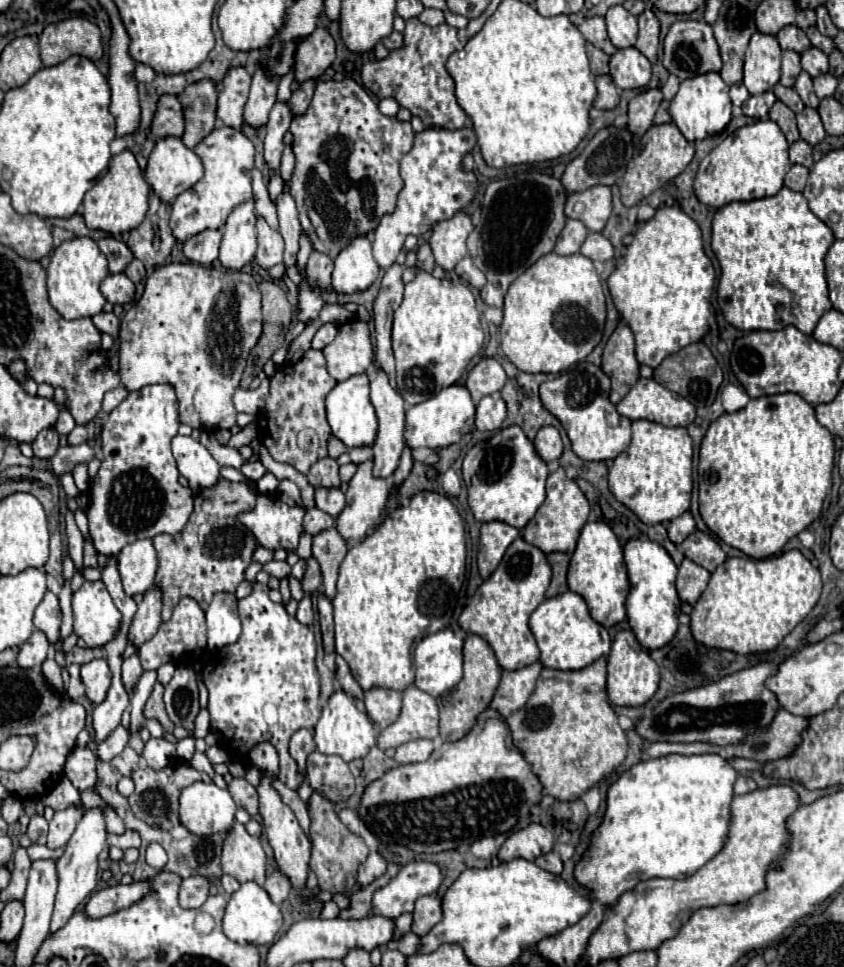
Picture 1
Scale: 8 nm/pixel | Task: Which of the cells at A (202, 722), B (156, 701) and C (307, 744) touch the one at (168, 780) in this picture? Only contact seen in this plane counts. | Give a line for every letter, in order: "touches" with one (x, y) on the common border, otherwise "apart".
A: apart
B: apart
C: apart

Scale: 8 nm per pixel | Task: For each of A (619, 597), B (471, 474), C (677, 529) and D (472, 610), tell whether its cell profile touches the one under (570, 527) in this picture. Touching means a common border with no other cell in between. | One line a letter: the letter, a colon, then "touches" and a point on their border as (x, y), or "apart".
A: touches (578, 537)
B: touches (541, 504)
C: apart
D: touches (532, 544)

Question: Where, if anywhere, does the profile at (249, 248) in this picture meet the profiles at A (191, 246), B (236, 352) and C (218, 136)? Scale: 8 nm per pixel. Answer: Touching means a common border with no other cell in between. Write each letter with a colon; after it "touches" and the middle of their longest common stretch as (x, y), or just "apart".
A: touches (220, 243)
B: touches (233, 270)
C: touches (234, 209)

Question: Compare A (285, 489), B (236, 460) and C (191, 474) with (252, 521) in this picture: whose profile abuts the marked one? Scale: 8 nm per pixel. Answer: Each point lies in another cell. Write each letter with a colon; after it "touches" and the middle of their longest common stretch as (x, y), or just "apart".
A: touches (285, 502)
B: apart
C: apart

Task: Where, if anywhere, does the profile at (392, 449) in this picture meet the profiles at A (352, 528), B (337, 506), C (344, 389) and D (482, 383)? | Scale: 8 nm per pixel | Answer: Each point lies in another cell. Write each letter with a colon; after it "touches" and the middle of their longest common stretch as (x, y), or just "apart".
A: touches (374, 475)
B: apart
C: touches (374, 411)
D: apart

